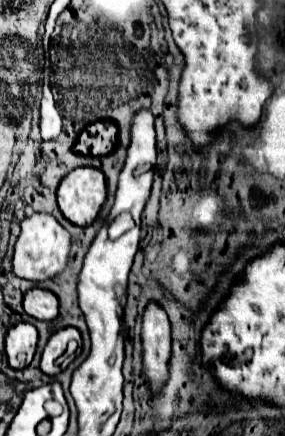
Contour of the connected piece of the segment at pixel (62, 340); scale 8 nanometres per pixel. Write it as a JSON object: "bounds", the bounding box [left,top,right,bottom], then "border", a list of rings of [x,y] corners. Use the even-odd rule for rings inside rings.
{"bounds":[42,327,82,375],"border":[[[64,327],[64,329],[56,331],[56,333],[48,339],[48,343],[46,343],[46,347],[44,347],[44,353],[42,353],[42,365],[44,365],[42,371],[44,371],[46,375],[58,375],[58,373],[62,371],[60,365],[56,365],[56,359],[66,353],[66,347],[68,347],[70,341],[82,343],[80,331],[74,329],[74,327]],[[46,363],[48,363],[50,367],[46,367]]]}

